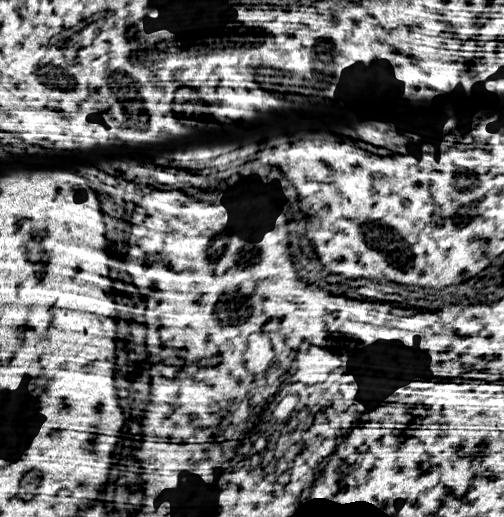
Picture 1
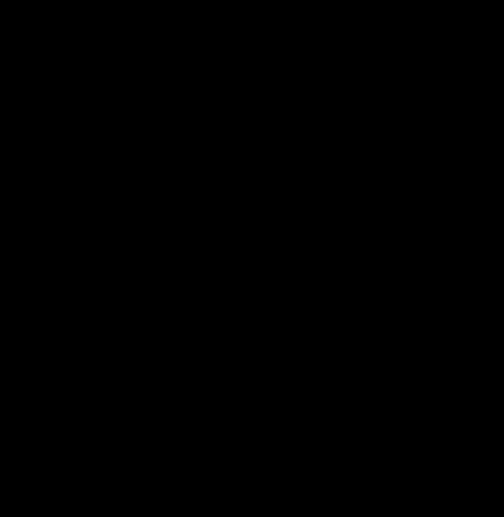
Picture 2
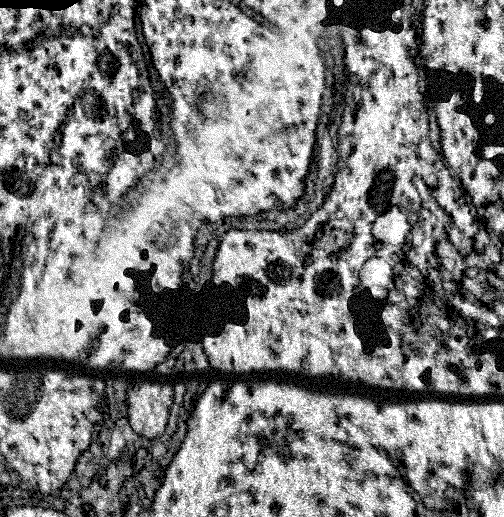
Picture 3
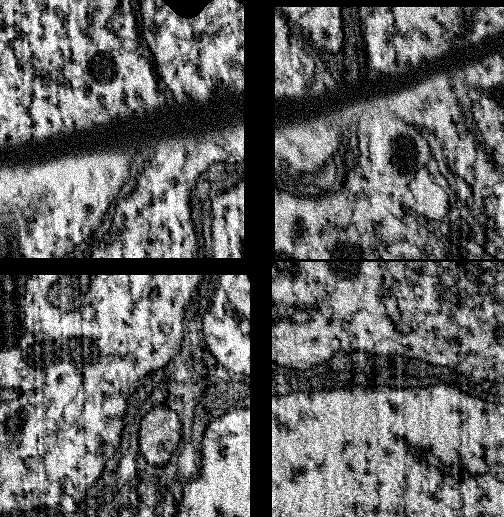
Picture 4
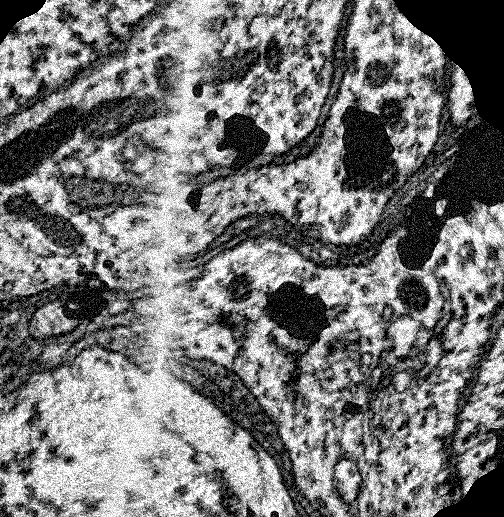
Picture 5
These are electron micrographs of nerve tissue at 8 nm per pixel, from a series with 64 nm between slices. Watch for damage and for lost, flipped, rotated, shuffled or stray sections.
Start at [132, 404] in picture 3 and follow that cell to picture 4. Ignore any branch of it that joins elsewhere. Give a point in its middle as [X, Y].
[161, 433]

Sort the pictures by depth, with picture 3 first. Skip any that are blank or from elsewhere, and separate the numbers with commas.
3, 1, 4, 5

